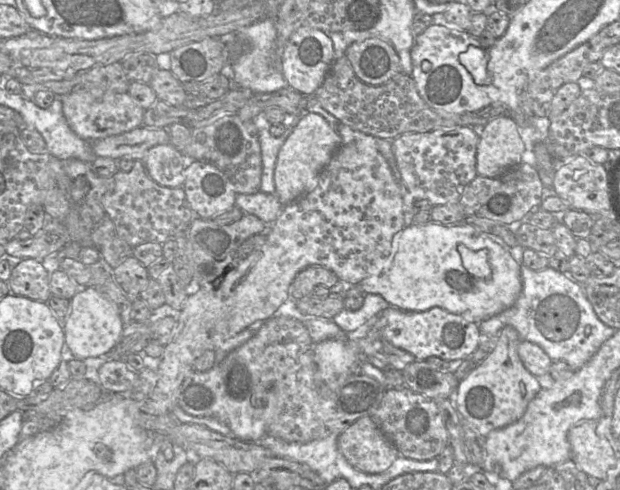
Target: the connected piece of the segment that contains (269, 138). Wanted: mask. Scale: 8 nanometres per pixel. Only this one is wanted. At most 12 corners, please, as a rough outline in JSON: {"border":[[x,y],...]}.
{"border":[[259,114],[262,157],[260,191],[275,194],[274,170],[278,153],[301,116],[279,137],[270,134],[271,124]]}

